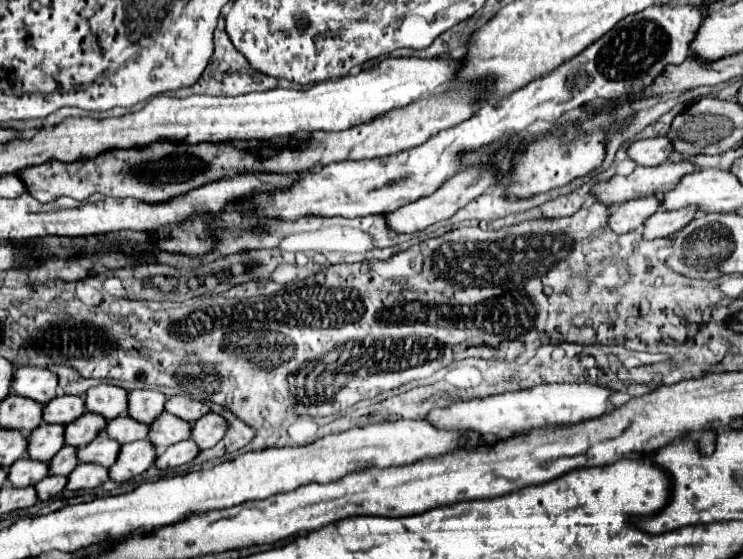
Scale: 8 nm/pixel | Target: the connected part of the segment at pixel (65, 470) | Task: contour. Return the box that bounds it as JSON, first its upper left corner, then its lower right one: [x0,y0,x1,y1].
[48,447,78,475]

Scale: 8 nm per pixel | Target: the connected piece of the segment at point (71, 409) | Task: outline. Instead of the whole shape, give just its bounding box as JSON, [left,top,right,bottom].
[42,395,84,425]

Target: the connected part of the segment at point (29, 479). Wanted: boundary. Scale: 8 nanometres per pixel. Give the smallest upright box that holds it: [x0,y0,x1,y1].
[8,457,48,487]

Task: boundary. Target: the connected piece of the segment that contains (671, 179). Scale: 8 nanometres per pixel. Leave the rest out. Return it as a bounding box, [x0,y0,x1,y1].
[592,161,698,205]

